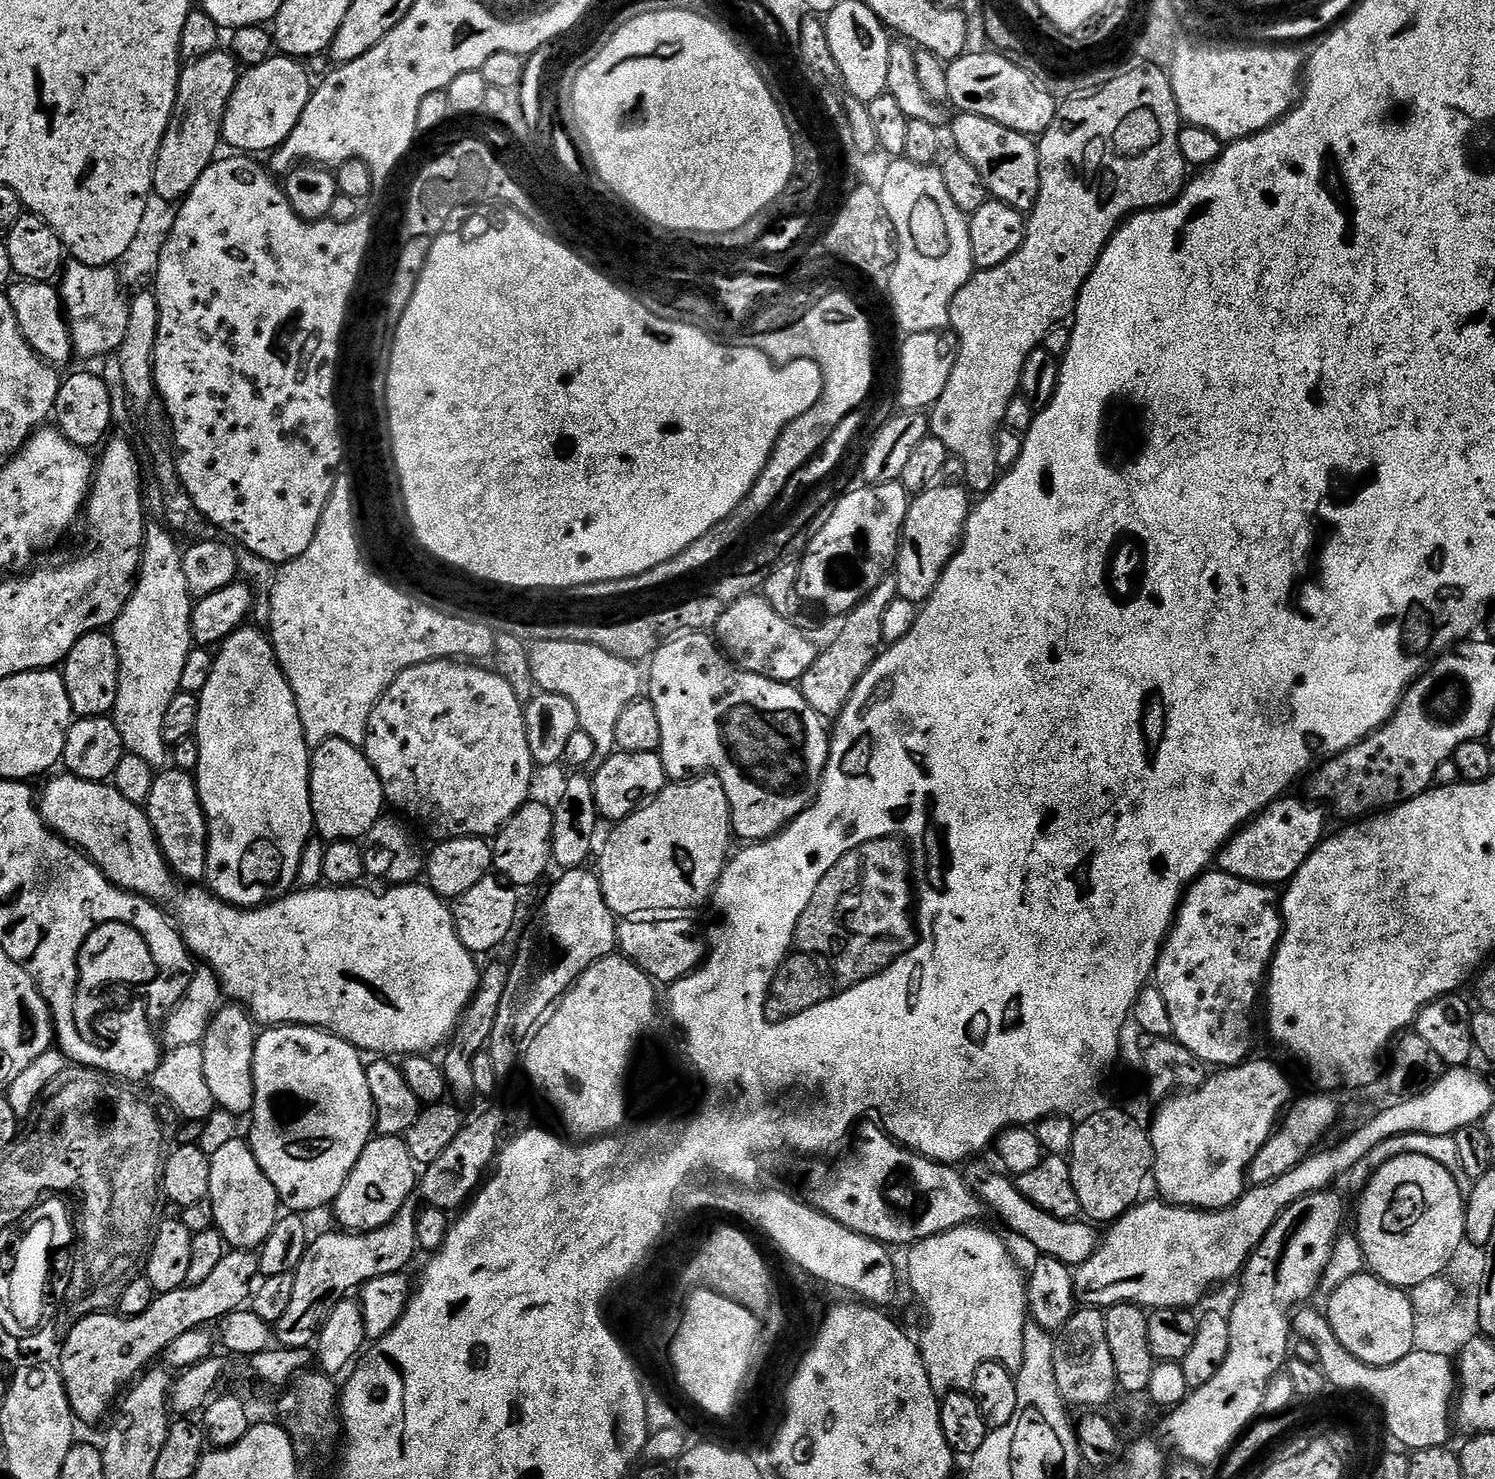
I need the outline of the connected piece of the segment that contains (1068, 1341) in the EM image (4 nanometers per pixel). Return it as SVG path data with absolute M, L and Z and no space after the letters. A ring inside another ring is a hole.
M1081 1307L1072 1313L1063 1328L1054 1336L1054 1378L1058 1378L1058 1390L1062 1394L1065 1405L1080 1410L1100 1410L1111 1404L1118 1392L1116 1375L1114 1374L1114 1357L1110 1354L1110 1342L1106 1342L1106 1318L1098 1308Z

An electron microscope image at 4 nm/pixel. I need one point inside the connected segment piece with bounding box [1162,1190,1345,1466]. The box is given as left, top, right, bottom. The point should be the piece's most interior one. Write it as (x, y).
(1284, 1271)

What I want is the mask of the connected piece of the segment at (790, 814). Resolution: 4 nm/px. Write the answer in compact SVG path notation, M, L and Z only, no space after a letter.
M696 630L665 640L650 657L648 672L646 668L646 696L658 710L662 725L662 766L672 782L687 780L693 774L718 777L730 802L733 833L744 842L769 840L815 800L828 761L829 729L824 729L825 721L802 698L795 683L783 684L736 667L709 633L708 637L692 631Z

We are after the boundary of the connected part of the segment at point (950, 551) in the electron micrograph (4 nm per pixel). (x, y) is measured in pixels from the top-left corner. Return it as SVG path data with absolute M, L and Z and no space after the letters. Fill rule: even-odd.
M941 482L919 493L909 503L904 529L900 535L900 549L896 555L894 575L898 582L897 597L917 606L932 595L964 539L964 525L968 523L970 493L963 483Z

